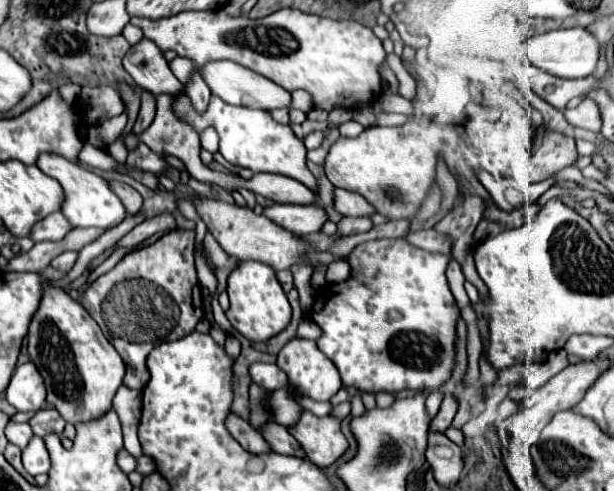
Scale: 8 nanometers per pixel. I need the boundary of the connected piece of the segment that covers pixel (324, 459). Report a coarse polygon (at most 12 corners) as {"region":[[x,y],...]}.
{"region":[[304,410],[290,430],[308,460],[328,468],[350,446],[340,418]]}

